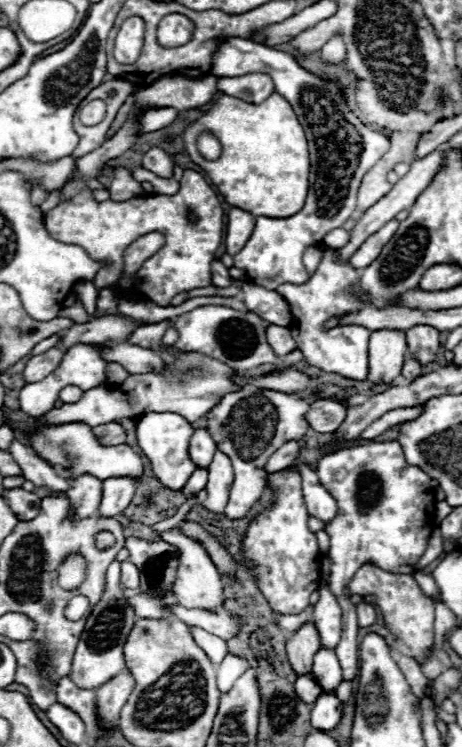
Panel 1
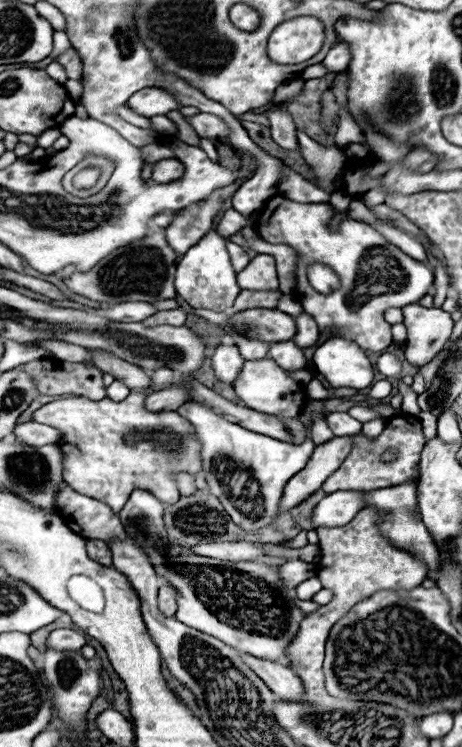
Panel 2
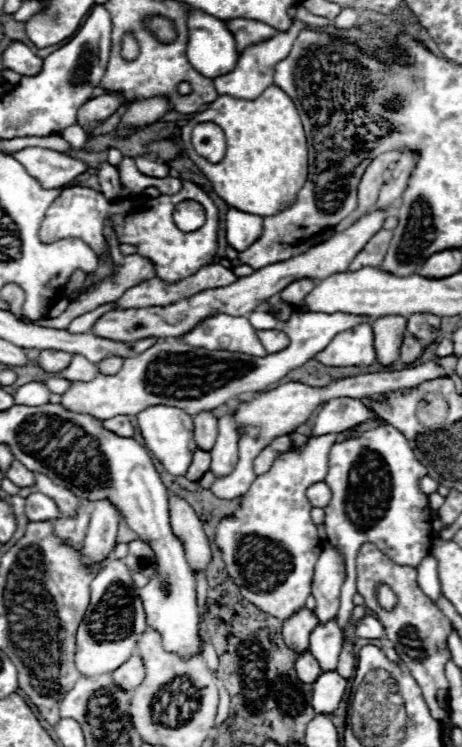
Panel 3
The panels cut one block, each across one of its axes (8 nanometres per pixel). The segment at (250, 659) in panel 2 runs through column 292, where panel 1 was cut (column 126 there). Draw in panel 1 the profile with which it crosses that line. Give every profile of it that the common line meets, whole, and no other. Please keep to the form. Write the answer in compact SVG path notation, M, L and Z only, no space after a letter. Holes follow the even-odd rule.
M128 670L116 674L110 682L100 686L96 690L96 706L98 706L98 724L102 728L116 728L120 710L126 704L132 688L134 688L134 678Z

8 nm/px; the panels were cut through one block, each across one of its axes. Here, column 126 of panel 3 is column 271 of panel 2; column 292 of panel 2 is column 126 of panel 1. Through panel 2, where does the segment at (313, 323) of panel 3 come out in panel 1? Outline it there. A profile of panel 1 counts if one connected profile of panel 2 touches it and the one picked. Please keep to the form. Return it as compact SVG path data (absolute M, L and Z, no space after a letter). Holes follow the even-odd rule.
M160 350L158 354L166 362L164 374L154 374L154 372L130 374L122 384L116 386L102 384L98 388L86 390L82 400L74 404L64 404L62 408L52 408L46 414L42 414L42 418L54 426L66 422L86 422L88 426L94 428L120 418L130 418L130 416L136 418L146 412L176 412L182 414L182 418L186 418L192 424L198 418L202 418L206 412L210 412L226 392L238 390L238 386L230 382L230 376L238 372L234 372L230 366L210 356L190 352L176 358L164 350Z

